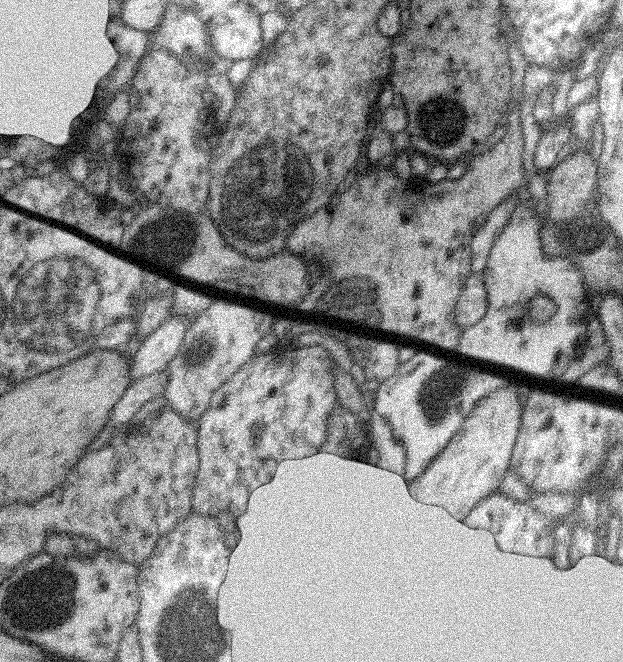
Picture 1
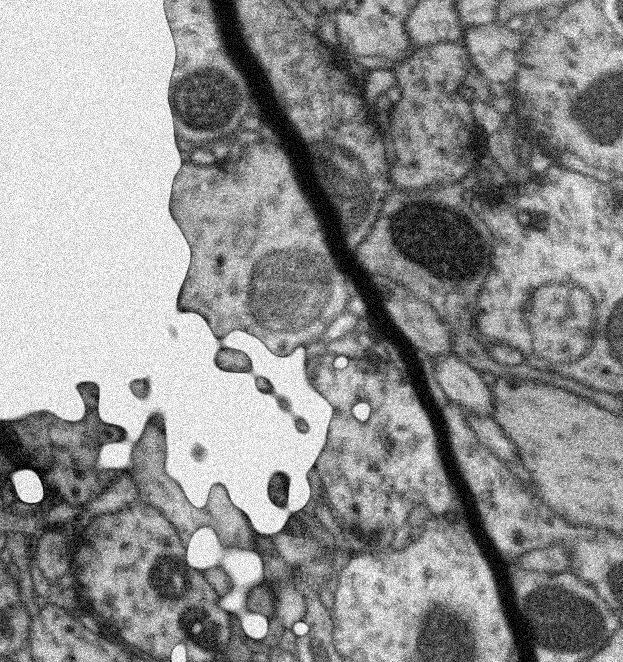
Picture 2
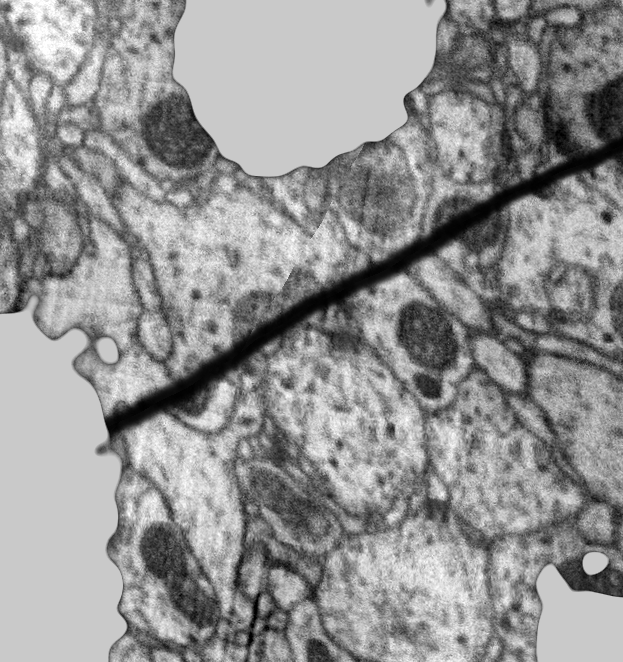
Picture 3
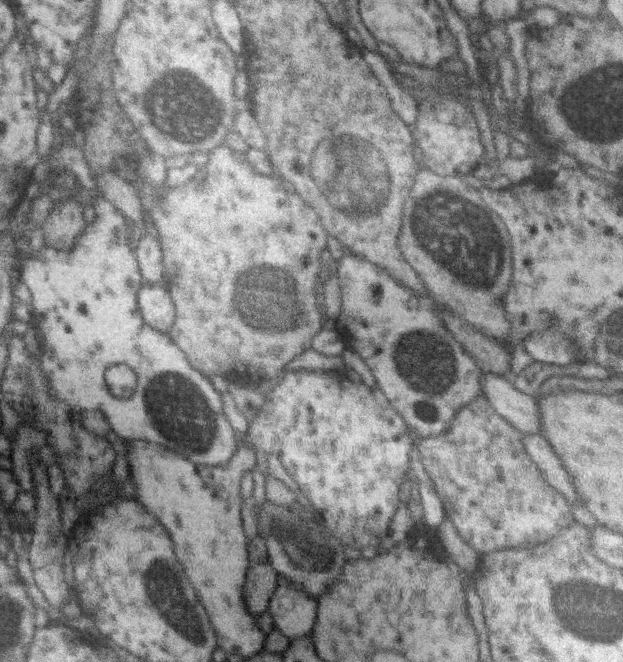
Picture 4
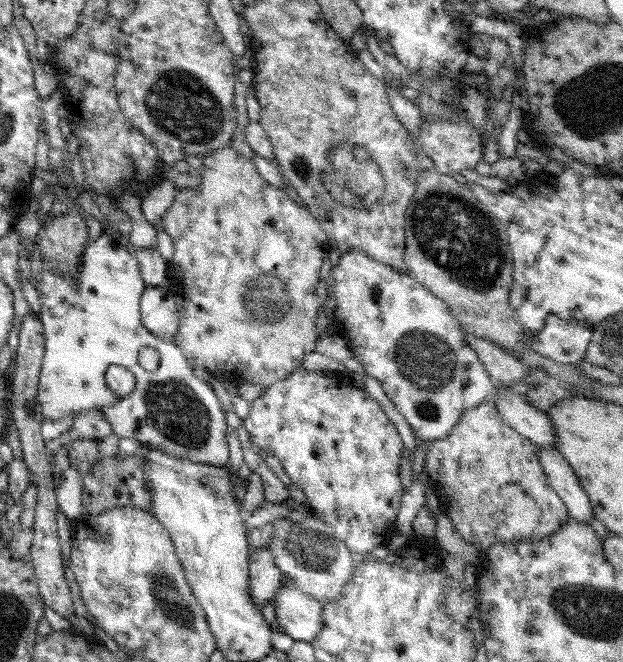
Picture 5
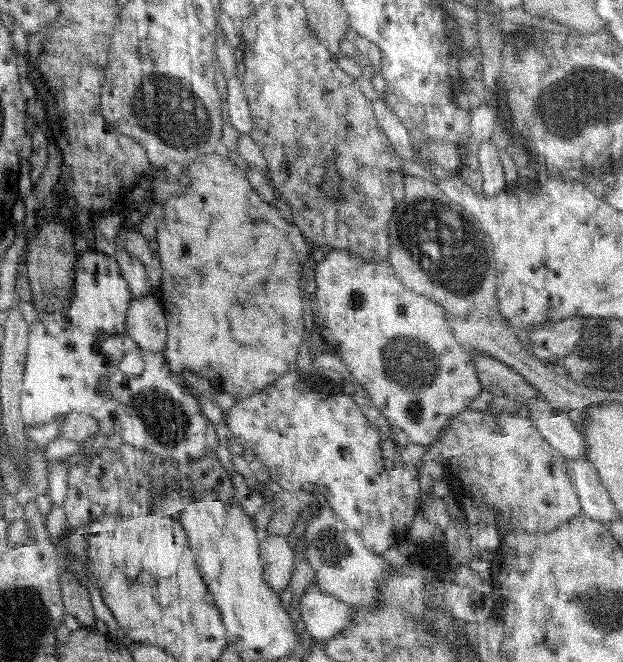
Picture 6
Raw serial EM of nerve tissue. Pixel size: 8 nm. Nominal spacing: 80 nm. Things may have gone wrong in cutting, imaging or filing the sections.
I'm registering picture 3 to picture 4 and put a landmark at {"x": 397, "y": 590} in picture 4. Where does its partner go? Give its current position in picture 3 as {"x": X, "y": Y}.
{"x": 402, "y": 568}

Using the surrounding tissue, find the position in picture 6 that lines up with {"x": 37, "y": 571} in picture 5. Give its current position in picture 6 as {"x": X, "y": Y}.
{"x": 52, "y": 566}

